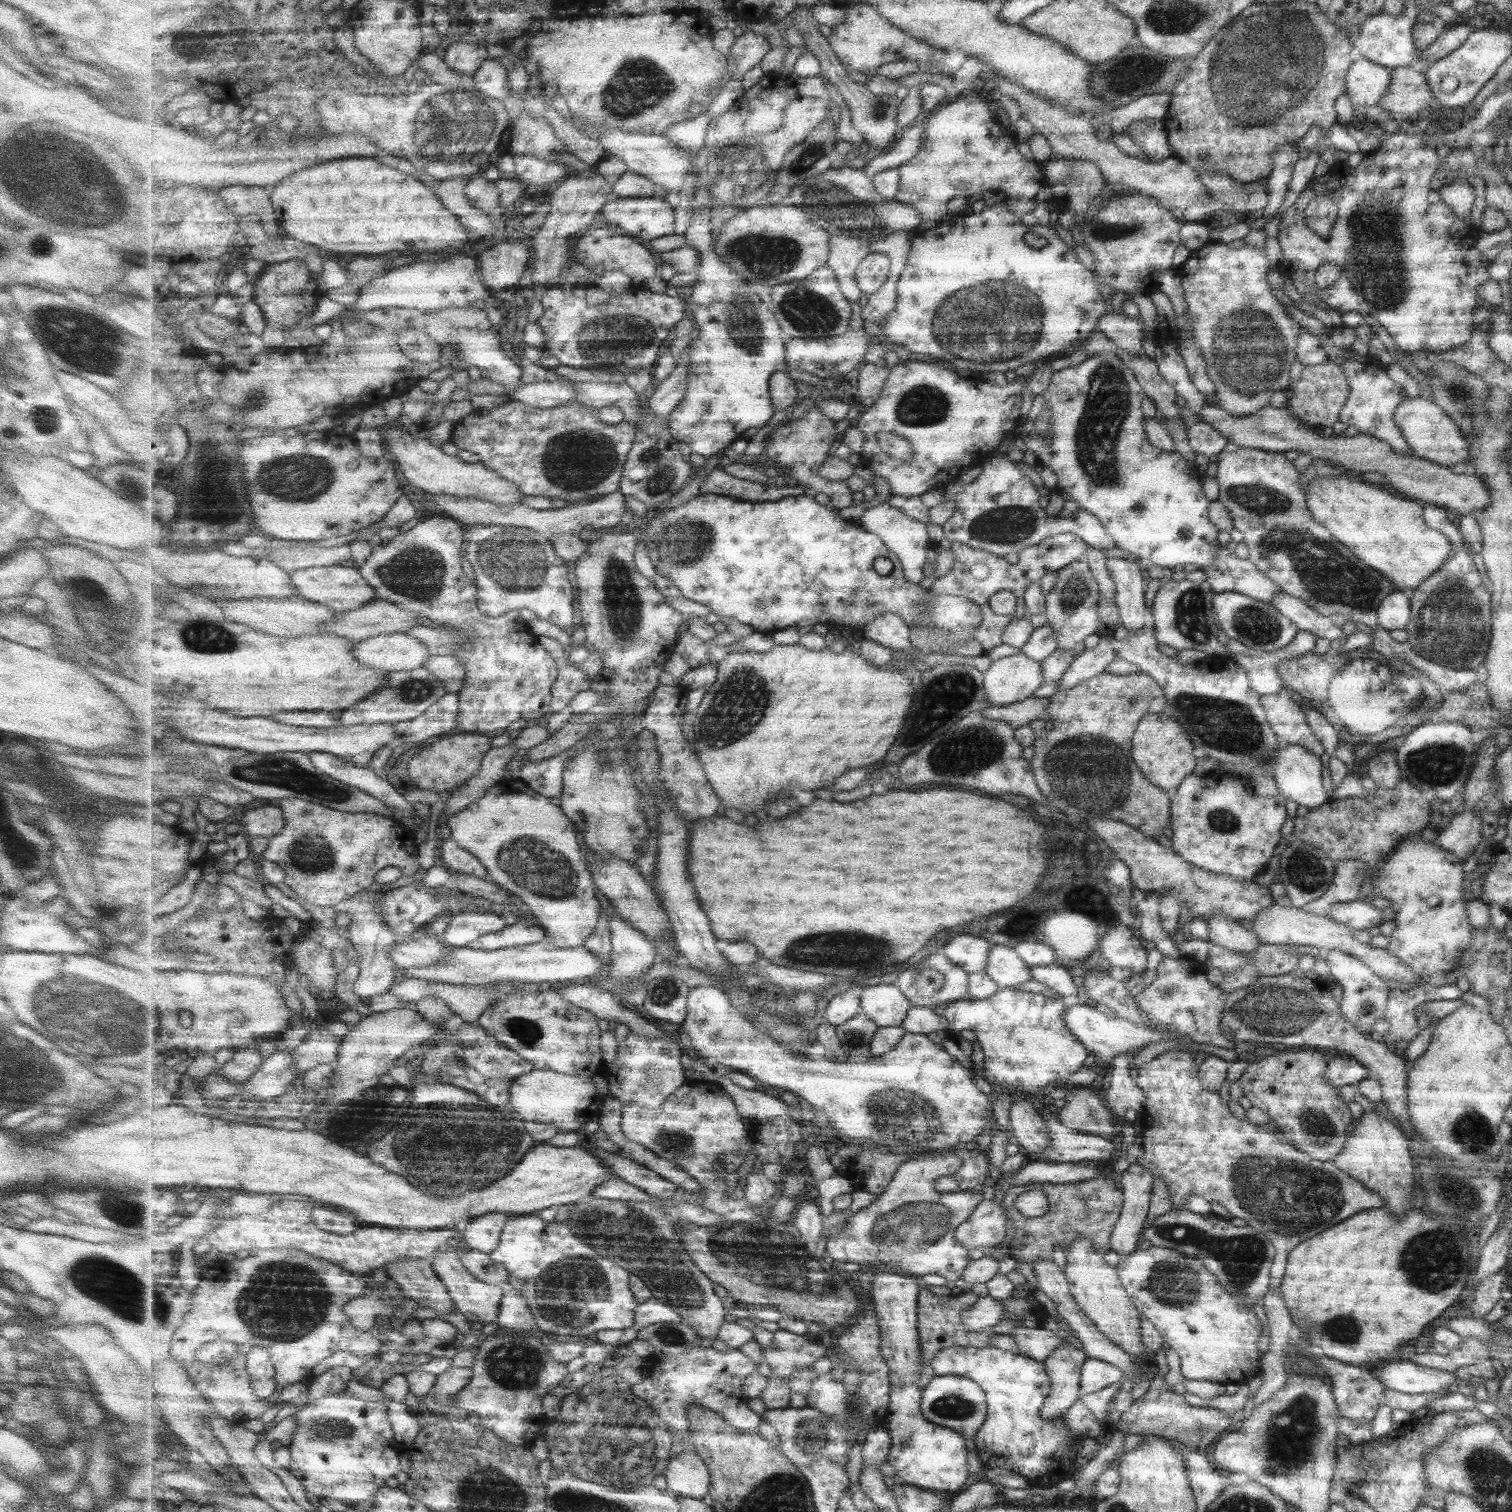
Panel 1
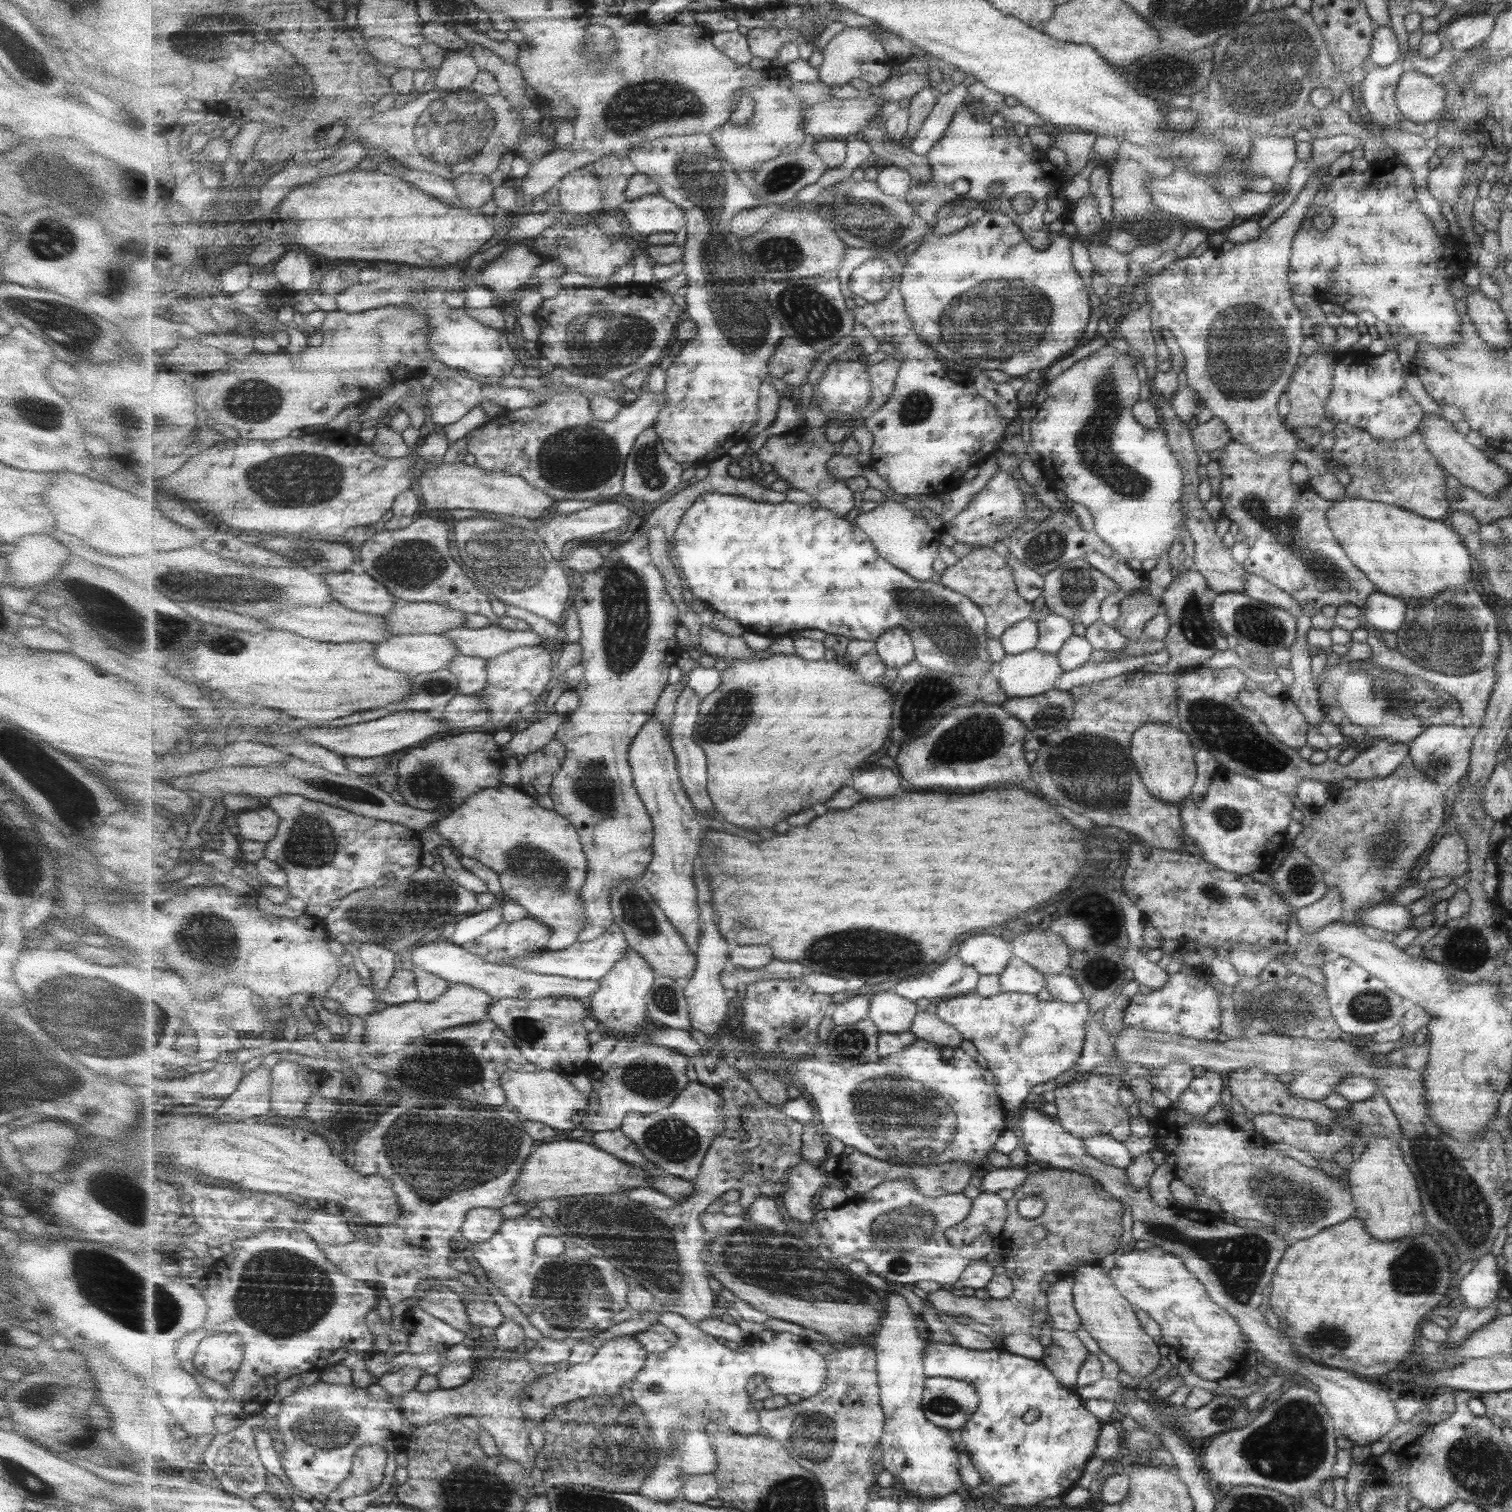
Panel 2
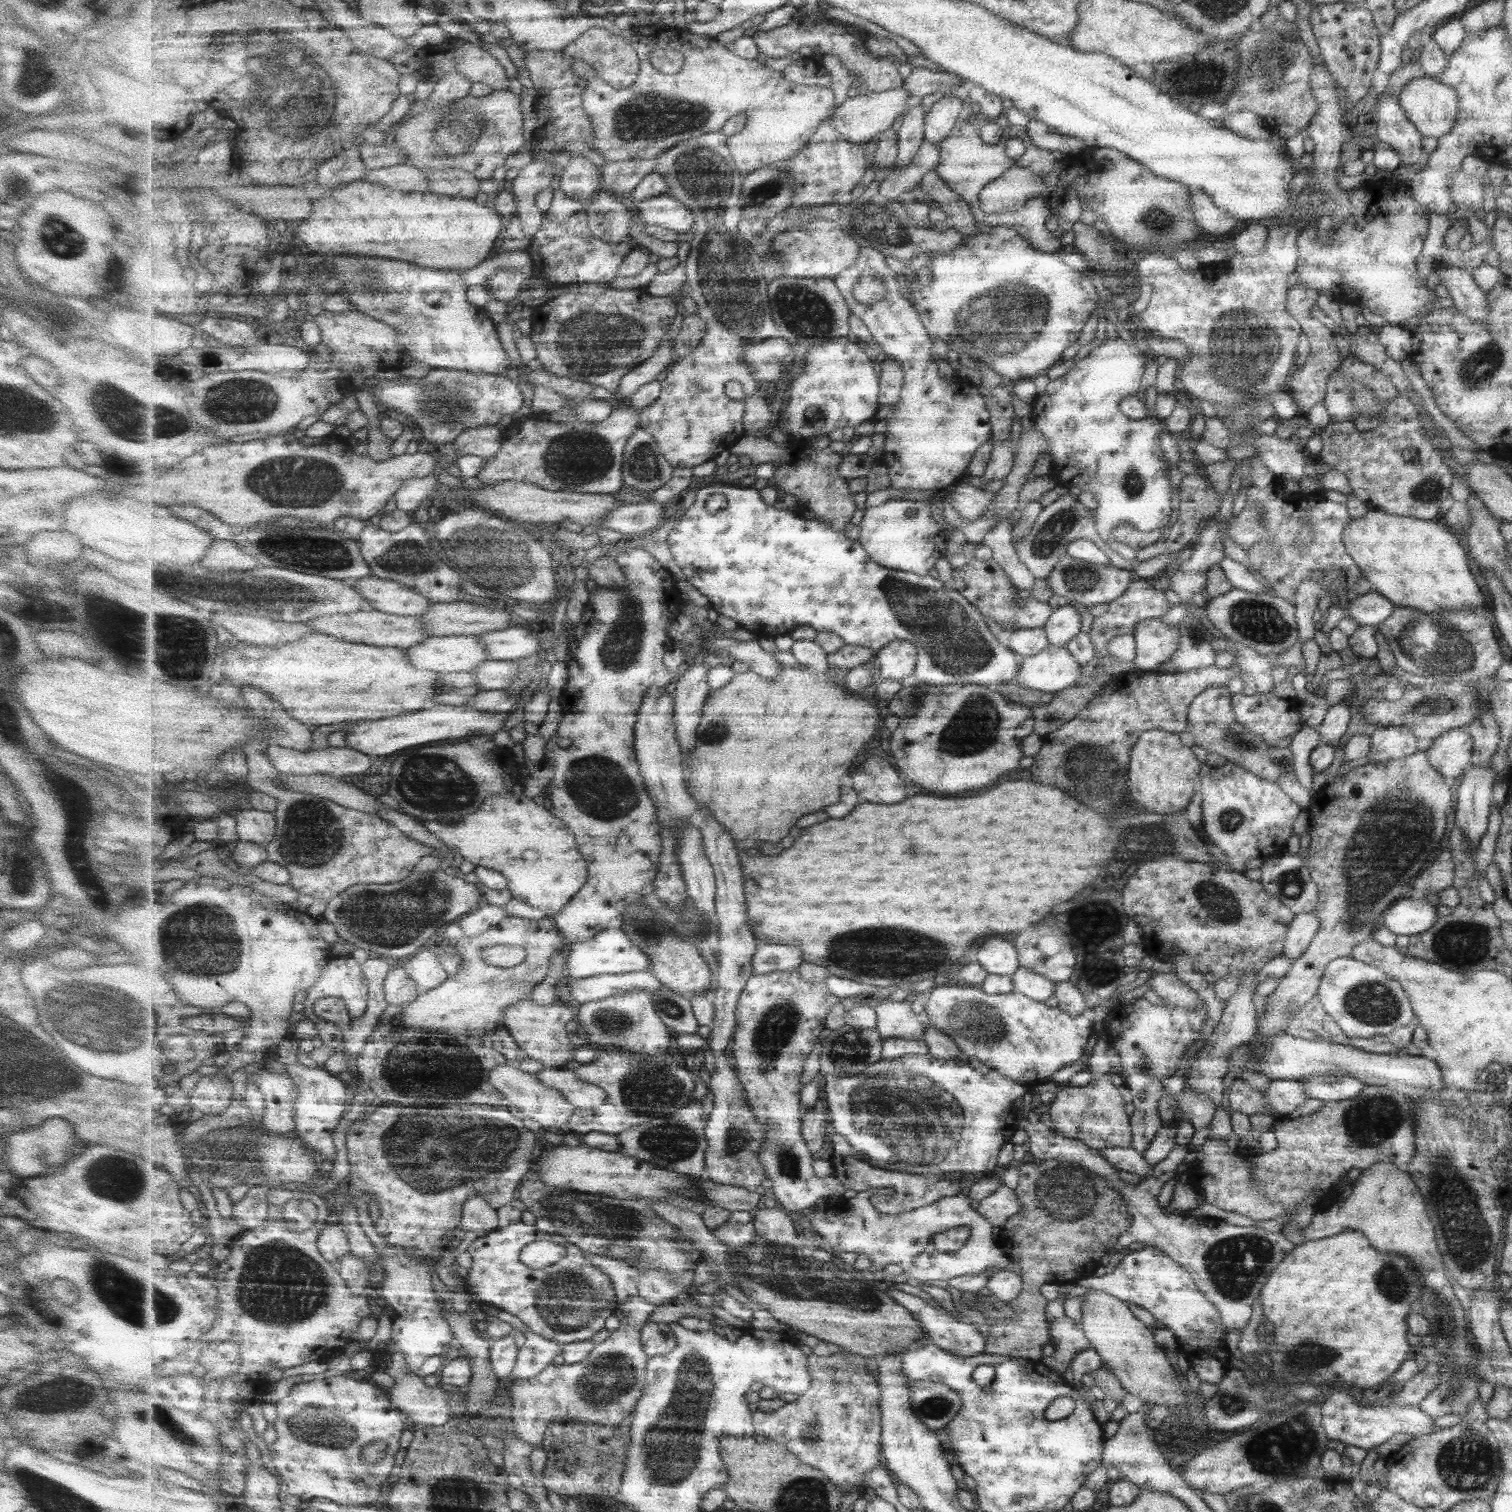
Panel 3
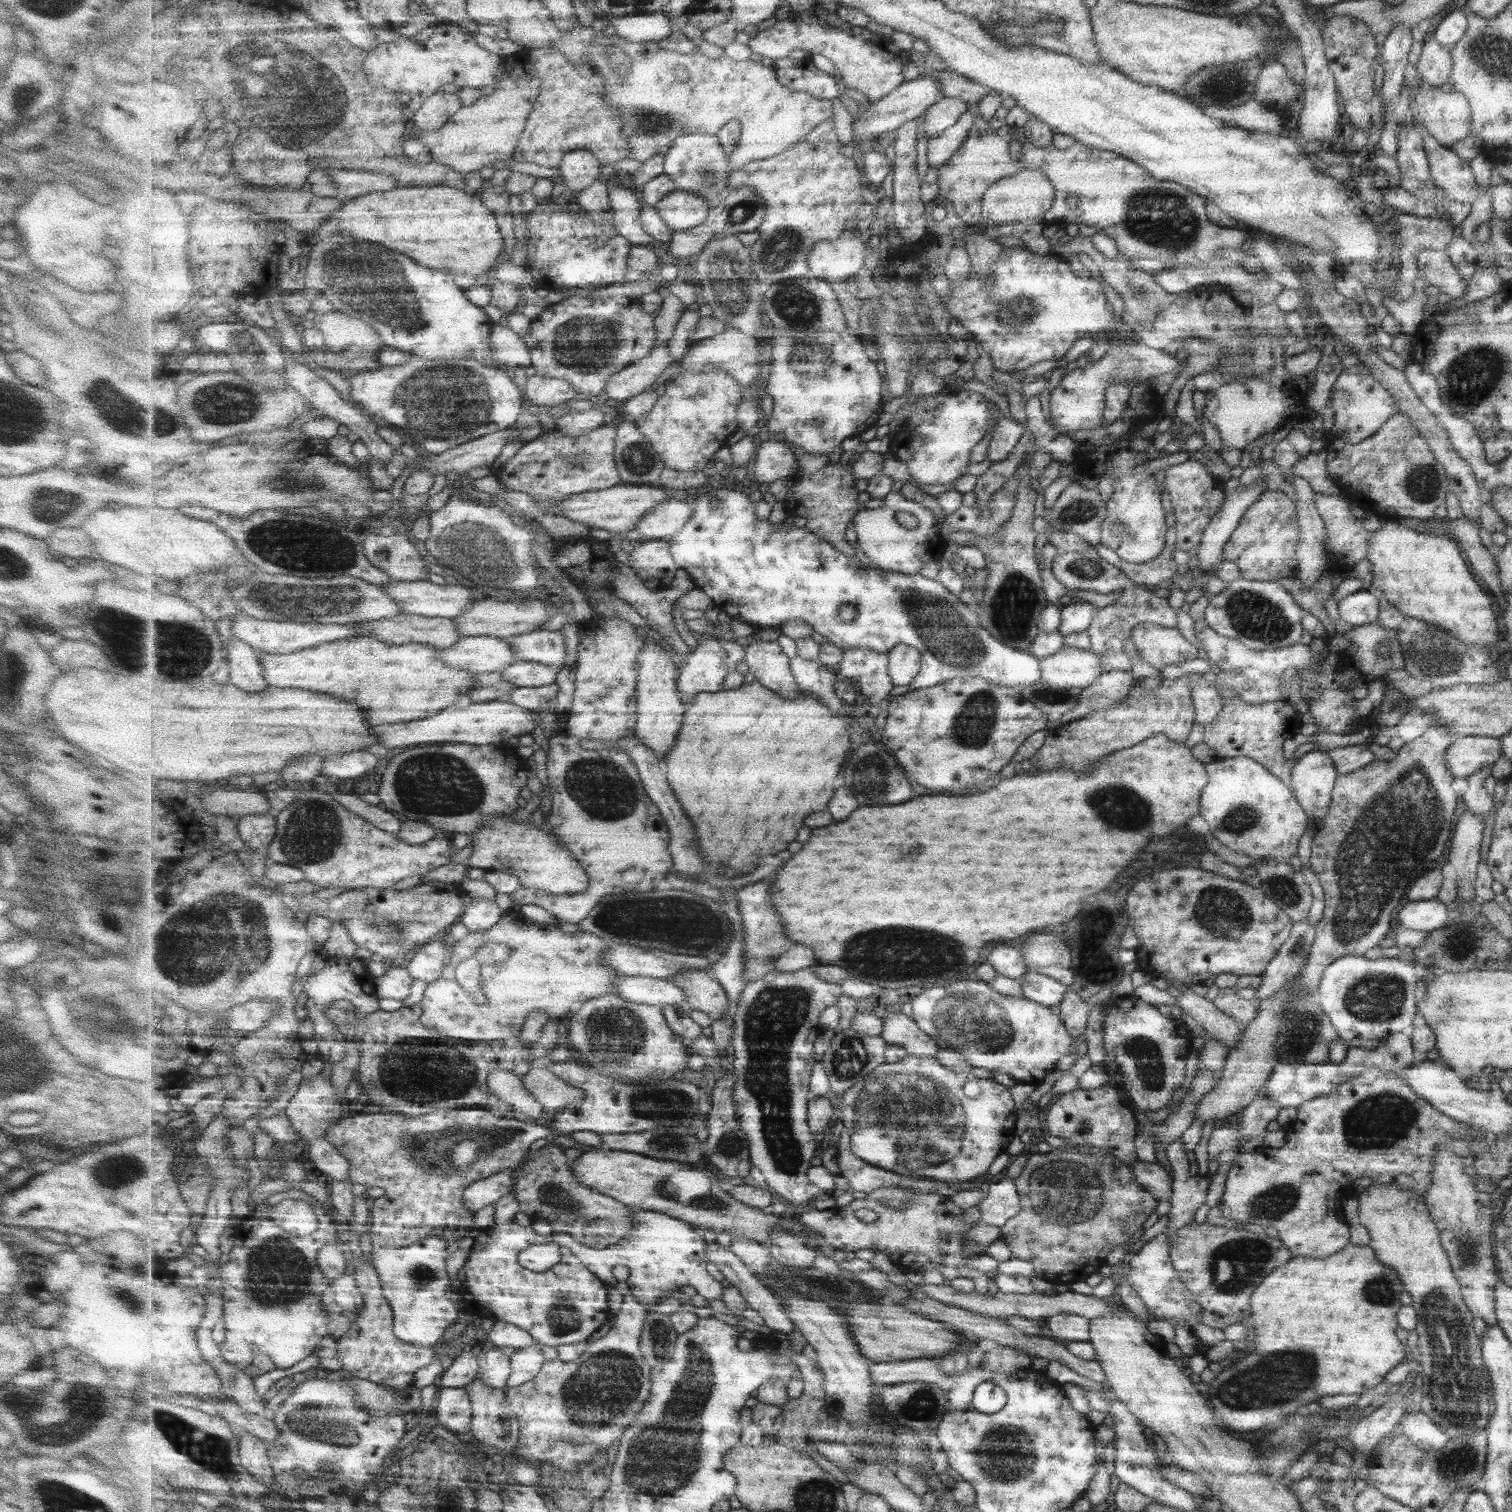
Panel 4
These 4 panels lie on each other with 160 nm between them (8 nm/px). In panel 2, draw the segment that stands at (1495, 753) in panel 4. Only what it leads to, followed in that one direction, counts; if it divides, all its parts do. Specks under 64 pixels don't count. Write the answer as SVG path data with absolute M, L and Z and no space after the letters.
M1432 724L1424 727L1423 732L1411 740L1409 747L1409 760L1415 766L1415 770L1423 772L1427 780L1433 780L1441 793L1453 789L1458 782L1465 779L1468 770L1468 756L1470 746L1477 728L1465 728L1455 725Z

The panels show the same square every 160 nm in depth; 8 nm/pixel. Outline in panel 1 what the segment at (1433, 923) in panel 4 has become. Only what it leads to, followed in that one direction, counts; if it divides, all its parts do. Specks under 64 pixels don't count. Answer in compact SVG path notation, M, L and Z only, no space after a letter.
M1360 900L1337 903L1329 907L1325 917L1337 924L1347 926L1350 930L1367 930L1371 927L1379 927L1383 923L1380 910Z

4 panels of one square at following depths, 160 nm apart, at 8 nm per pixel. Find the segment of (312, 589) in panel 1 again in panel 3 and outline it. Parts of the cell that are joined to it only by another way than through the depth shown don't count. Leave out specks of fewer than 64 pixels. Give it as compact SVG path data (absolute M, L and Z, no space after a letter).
M374 575L354 581L353 586L372 604L373 609L387 614L420 617L435 602L413 587Z

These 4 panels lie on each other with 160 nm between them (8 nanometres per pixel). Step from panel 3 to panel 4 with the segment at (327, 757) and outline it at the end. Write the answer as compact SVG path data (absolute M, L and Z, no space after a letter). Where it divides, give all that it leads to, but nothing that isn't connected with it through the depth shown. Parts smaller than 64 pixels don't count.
M355 752L355 754L343 754L343 756L333 756L327 762L323 762L321 778L329 775L336 779L359 778L373 768L377 768L379 758L371 752Z

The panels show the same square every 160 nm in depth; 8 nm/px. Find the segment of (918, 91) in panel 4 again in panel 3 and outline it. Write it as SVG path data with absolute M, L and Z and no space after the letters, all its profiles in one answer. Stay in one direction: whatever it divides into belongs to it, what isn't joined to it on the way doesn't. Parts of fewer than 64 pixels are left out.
M903 87L898 89L886 90L885 92L870 92L865 95L855 95L850 97L841 107L837 106L835 114L830 116L827 121L831 121L832 125L846 138L850 139L856 145L864 145L867 142L873 142L887 129L895 124L895 120L906 114L913 97L907 89Z

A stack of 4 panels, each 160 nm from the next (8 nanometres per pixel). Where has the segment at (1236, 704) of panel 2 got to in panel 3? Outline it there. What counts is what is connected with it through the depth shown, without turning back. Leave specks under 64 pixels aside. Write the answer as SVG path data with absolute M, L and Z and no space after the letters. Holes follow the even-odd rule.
M1226 686L1211 687L1201 691L1189 703L1184 738L1190 744L1204 748L1207 753L1215 752L1243 770L1251 771L1257 778L1278 786L1281 771L1292 770L1291 752L1288 747L1265 744L1262 738L1243 728L1233 716L1230 693ZM1383 727L1370 735L1369 763L1406 757L1417 751L1416 736L1405 727Z

